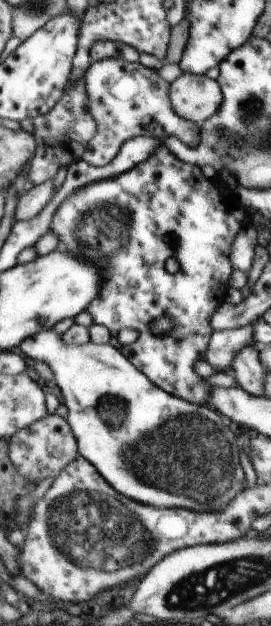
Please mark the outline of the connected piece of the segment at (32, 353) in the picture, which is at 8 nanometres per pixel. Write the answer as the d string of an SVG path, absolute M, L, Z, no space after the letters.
M52 328L40 330L39 334L24 341L17 351L26 354L32 362L42 361L50 367L68 408L66 418L78 440L79 455L94 464L119 494L156 508L209 512L222 510L236 494L245 490L240 448L232 432L236 428L215 410L181 400L157 388L114 346L91 341L68 344L62 340L62 334Z

